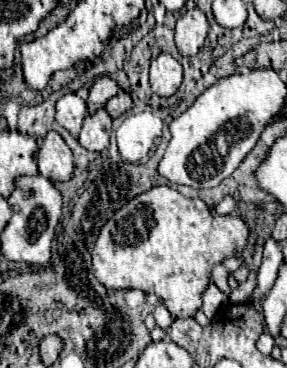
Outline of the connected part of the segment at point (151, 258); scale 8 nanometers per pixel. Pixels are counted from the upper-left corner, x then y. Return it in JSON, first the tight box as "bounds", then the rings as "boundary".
{"bounds":[92,186,250,318],"boundary":[[[154,186],[134,196],[102,226],[92,250],[92,268],[100,284],[110,290],[136,288],[154,294],[172,314],[172,318],[192,318],[202,308],[202,294],[212,282],[210,274],[216,264],[226,258],[238,258],[248,246],[250,228],[236,214],[214,214],[200,198],[186,198],[168,186]]]}

